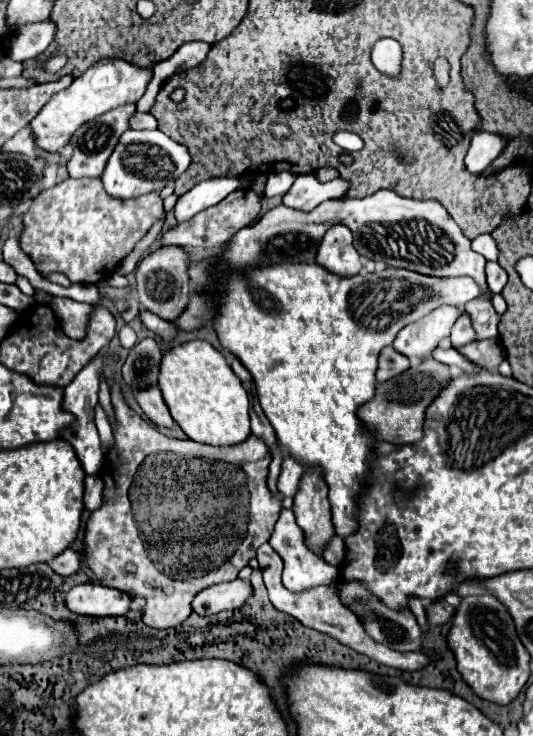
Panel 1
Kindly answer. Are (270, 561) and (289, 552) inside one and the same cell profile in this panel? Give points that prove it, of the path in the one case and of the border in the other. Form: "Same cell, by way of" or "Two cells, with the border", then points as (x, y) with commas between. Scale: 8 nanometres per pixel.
Two cells, with the border (268, 542), (283, 560), (281, 581), (288, 590), (295, 593), (304, 593), (307, 589), (332, 584)

